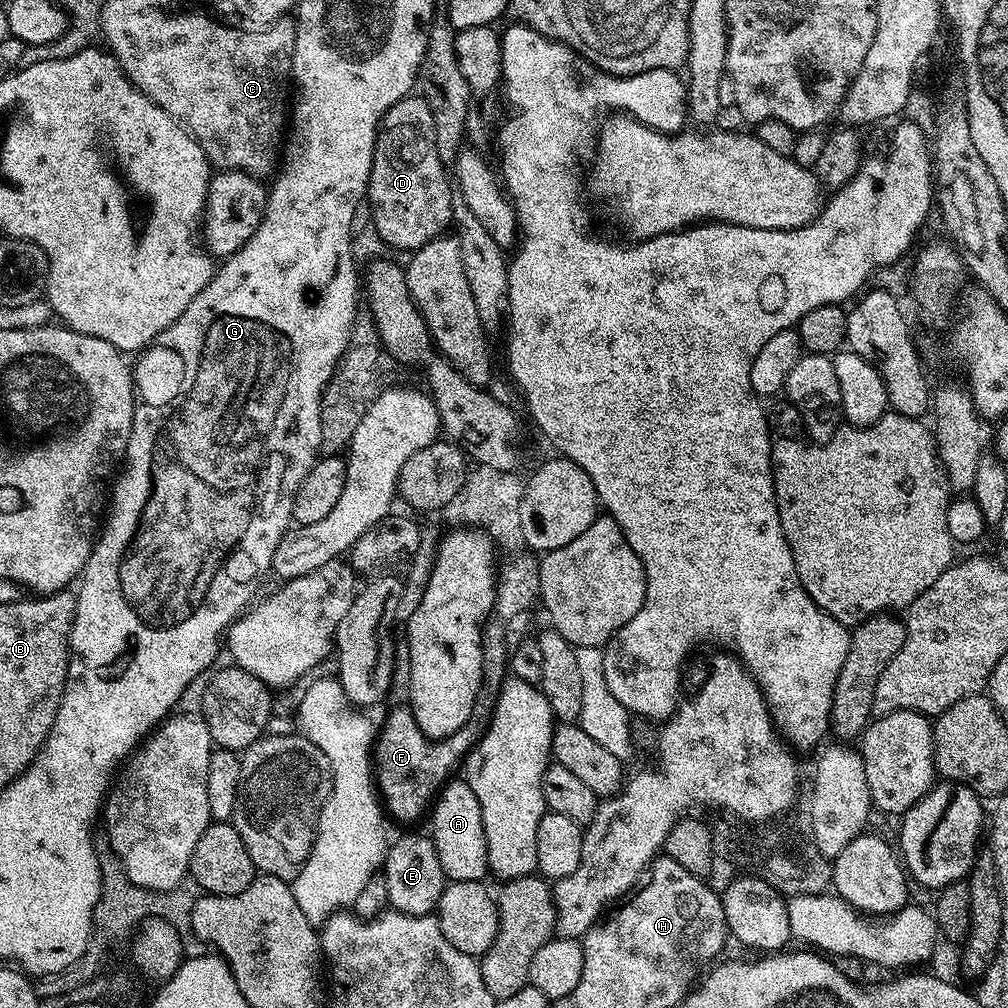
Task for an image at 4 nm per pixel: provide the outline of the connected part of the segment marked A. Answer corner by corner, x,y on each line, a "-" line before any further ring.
449,779
440,789
430,808
431,816
430,835
436,847
438,862
442,862
445,877
449,881
483,881
489,875
488,855
486,854
488,843
482,826
482,810
478,806
478,798
474,798
474,790
470,790
467,780

